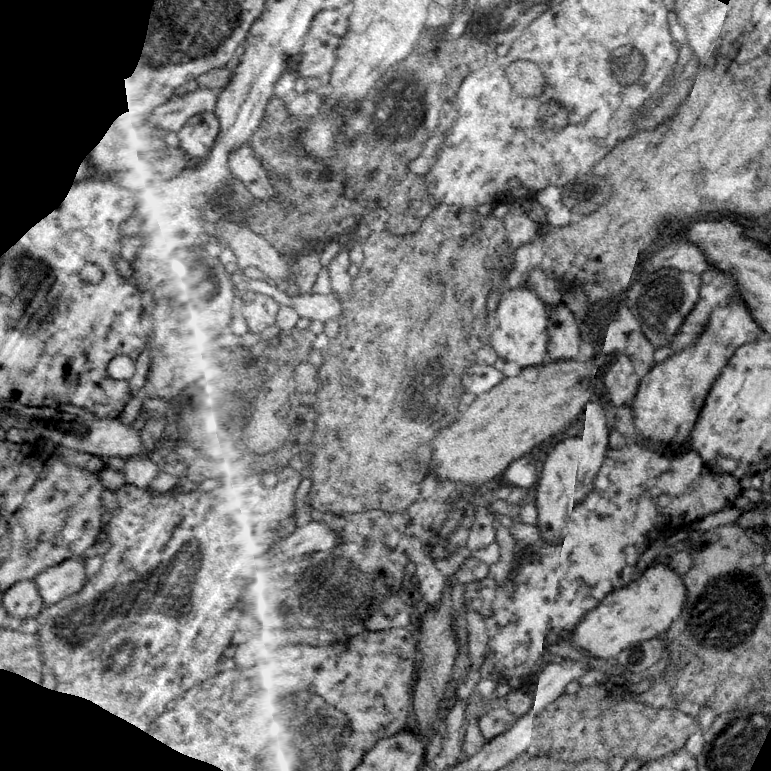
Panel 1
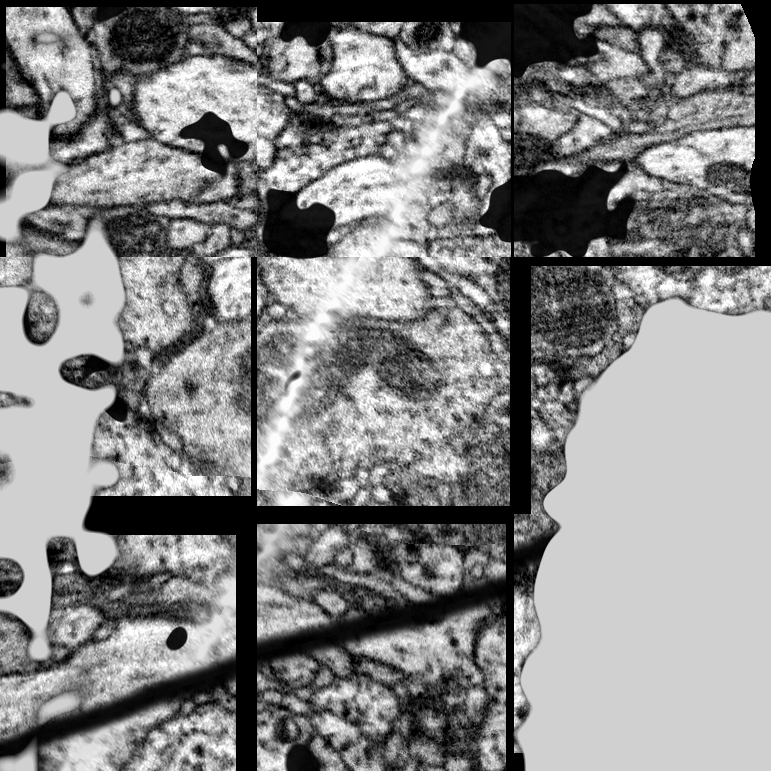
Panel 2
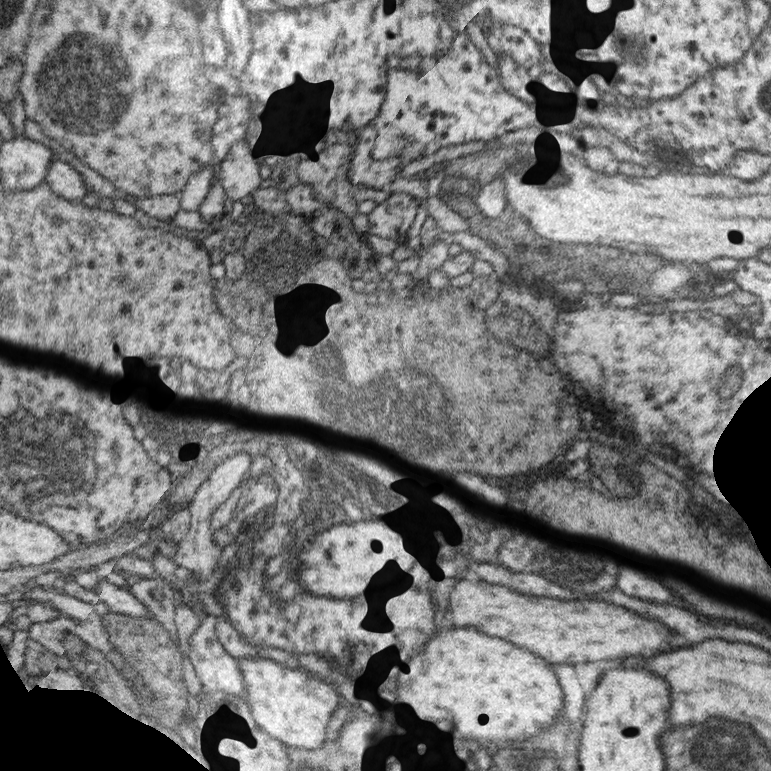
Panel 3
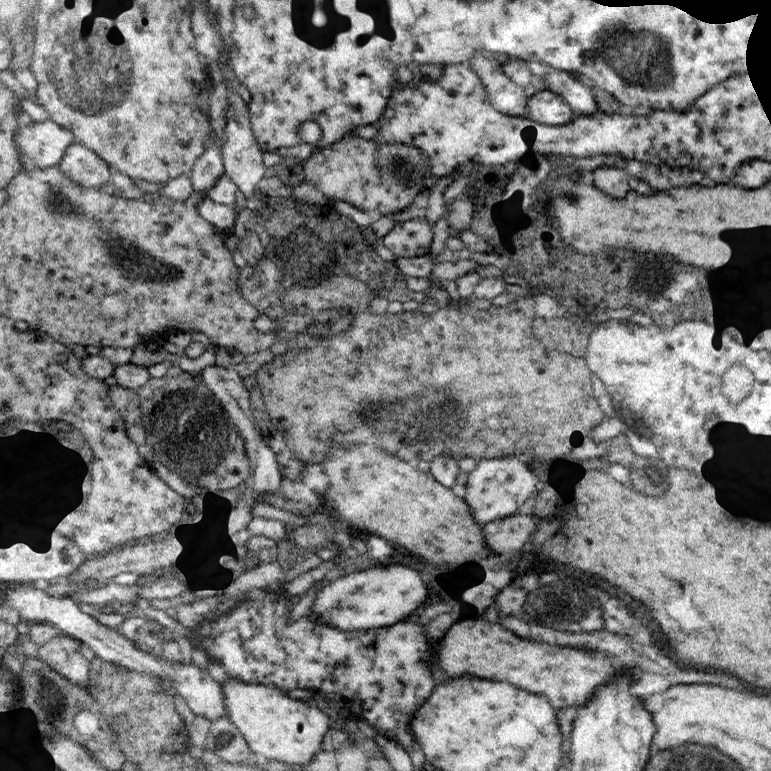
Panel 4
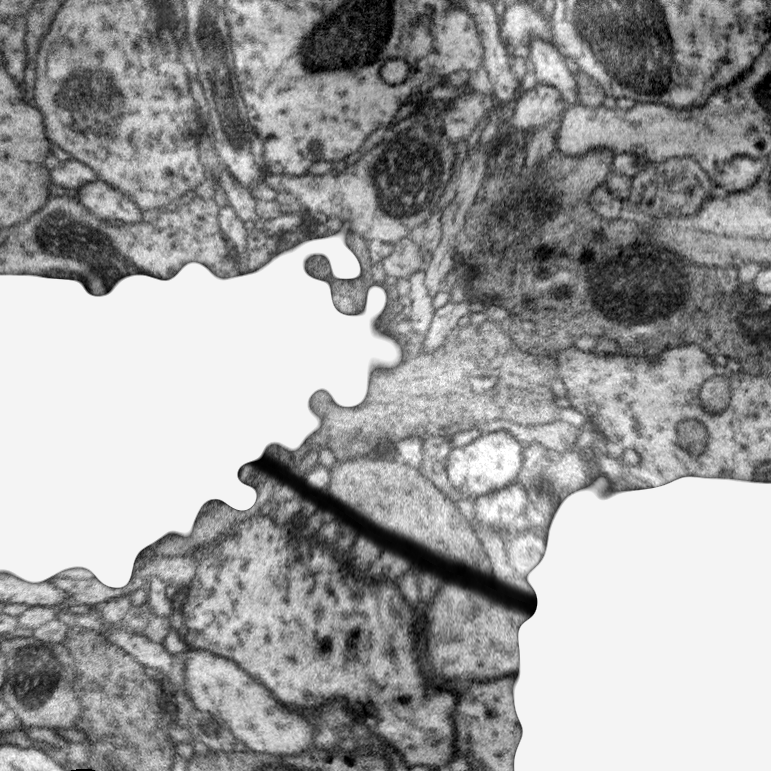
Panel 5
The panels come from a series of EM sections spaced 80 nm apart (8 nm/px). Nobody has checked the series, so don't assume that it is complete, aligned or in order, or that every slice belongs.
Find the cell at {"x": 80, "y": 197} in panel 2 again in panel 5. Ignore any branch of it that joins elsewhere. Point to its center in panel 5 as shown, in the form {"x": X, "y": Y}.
{"x": 469, "y": 632}

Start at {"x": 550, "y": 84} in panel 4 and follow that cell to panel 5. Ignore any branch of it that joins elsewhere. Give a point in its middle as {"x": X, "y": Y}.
{"x": 548, "y": 63}

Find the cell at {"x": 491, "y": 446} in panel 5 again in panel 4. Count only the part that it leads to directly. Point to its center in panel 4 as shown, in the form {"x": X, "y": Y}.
{"x": 495, "y": 487}

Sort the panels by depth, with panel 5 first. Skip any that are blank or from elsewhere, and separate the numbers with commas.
5, 1, 4, 3, 2

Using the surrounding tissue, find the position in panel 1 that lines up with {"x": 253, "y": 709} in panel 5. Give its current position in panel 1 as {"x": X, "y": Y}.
{"x": 629, "y": 609}

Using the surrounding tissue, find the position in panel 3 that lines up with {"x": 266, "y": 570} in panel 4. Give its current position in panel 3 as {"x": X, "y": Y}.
{"x": 272, "y": 513}

